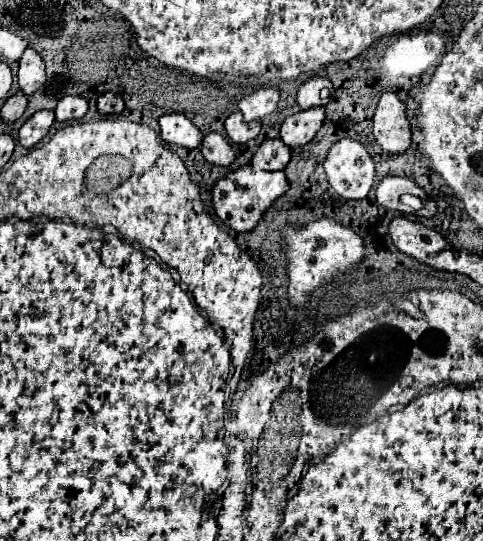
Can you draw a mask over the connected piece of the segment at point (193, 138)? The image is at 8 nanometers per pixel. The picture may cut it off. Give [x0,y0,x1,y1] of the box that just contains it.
[158,113,200,149]

